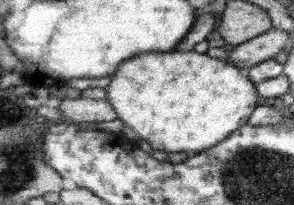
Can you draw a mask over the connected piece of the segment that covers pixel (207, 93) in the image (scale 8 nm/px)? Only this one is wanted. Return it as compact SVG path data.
M195 50L191 51L154 51L153 53L143 53L135 56L134 58L127 59L123 62L118 70L111 75L111 82L106 87L108 102L114 106L114 110L118 112L118 118L123 121L125 125L129 125L139 137L147 141L149 146L153 147L153 150L167 151L167 153L189 153L189 155L199 154L203 151L210 150L211 147L218 146L223 139L227 139L235 130L239 127L245 126L257 109L257 91L255 91L255 85L253 80L245 74L242 68L237 67L235 64L230 64L227 60L219 58L213 58L206 53L198 53Z

